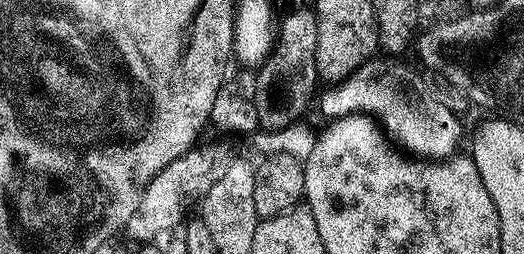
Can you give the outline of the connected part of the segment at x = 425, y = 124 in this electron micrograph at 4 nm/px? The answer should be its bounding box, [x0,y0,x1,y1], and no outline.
[323,58,463,162]

